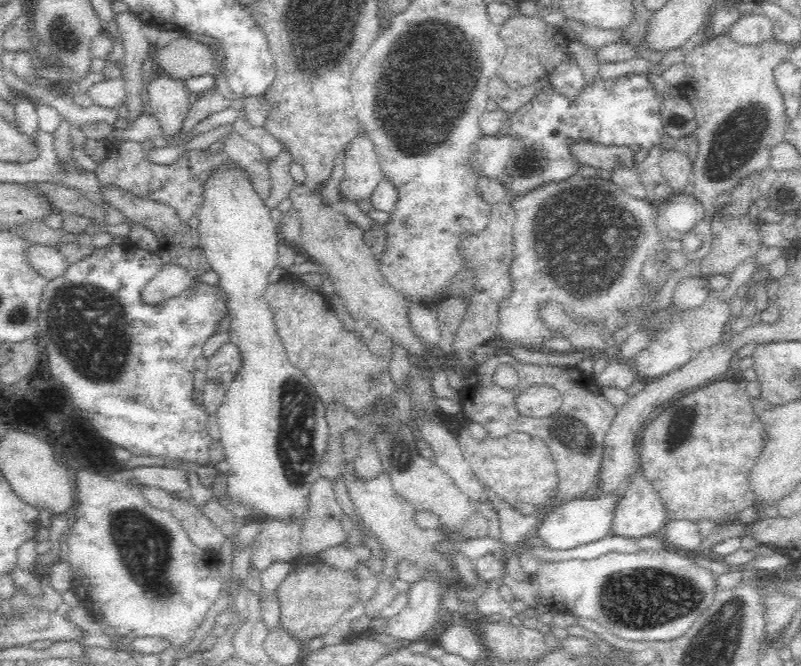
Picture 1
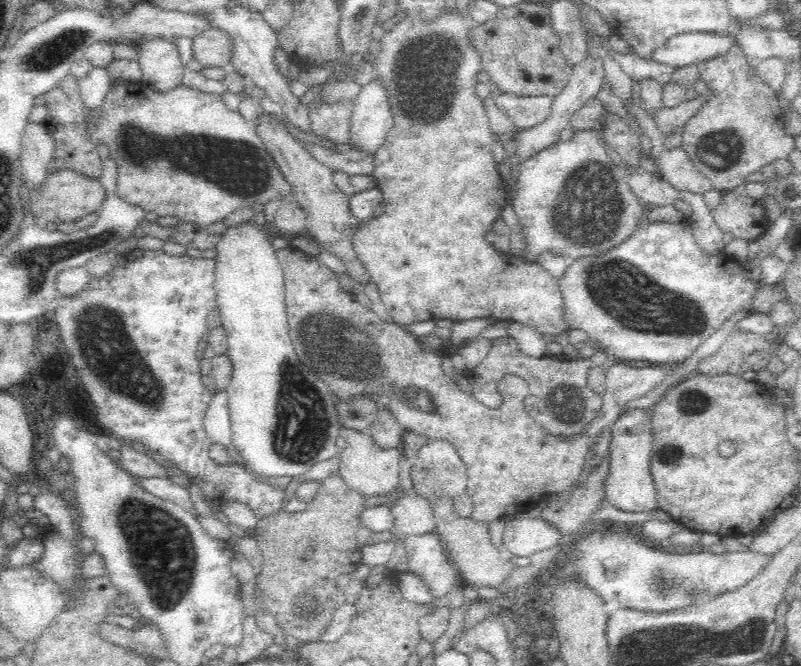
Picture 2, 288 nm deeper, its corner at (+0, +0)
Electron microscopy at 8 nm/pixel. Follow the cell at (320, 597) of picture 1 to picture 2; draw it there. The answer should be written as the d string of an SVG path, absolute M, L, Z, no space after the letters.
M334 472L326 480L320 482L316 496L308 504L308 510L304 512L274 512L264 516L258 526L254 528L254 538L258 540L264 556L262 574L258 576L258 586L264 592L262 604L276 616L278 626L284 630L286 638L294 646L302 644L314 644L320 642L322 634L328 630L334 612L346 602L346 594L336 578L340 574L352 574L362 564L362 546L358 544L356 532L358 532L358 516L366 510L366 498L358 496L340 476L340 472Z

